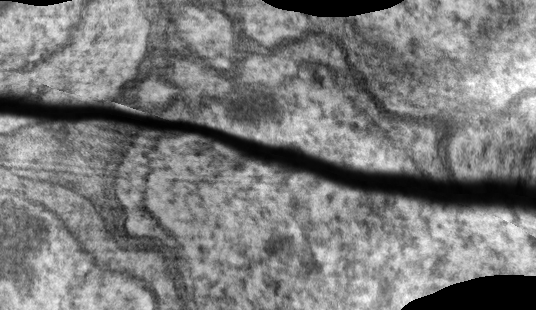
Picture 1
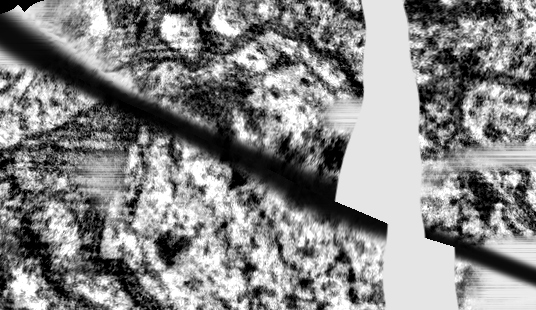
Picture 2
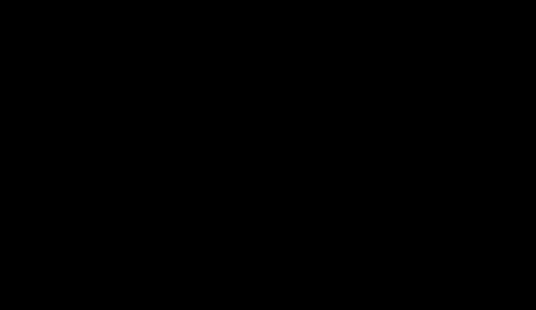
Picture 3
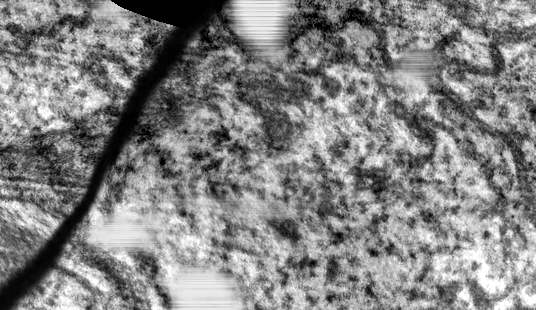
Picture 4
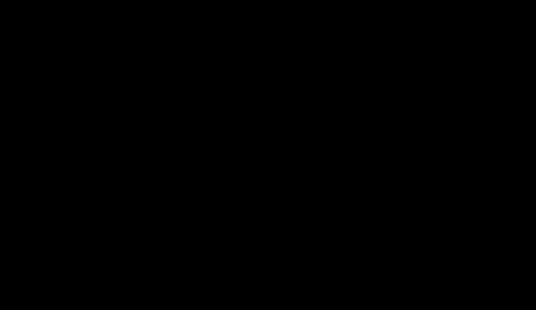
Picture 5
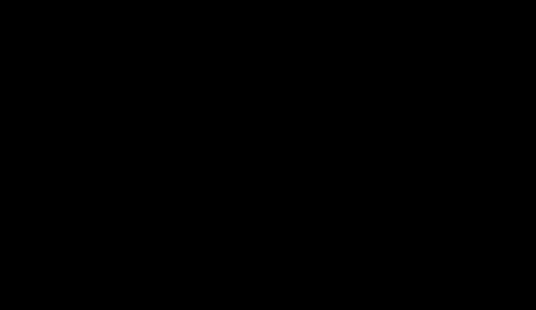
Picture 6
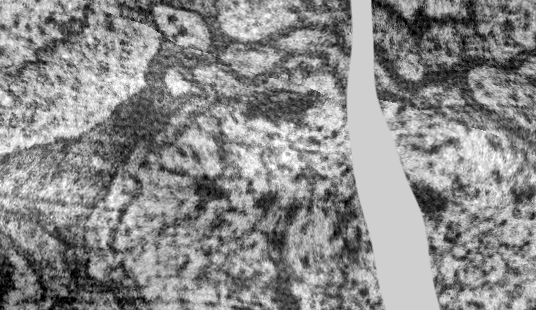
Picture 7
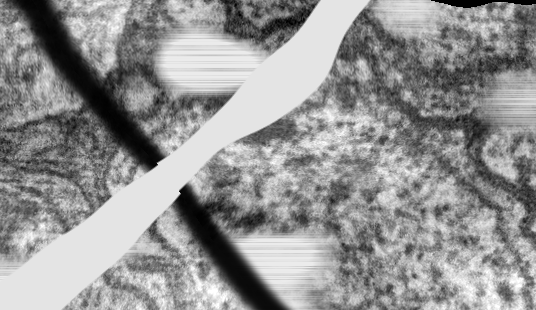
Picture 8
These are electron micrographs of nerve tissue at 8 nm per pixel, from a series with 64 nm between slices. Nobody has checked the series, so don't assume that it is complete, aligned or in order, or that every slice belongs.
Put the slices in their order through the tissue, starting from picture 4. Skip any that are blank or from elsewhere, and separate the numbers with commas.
4, 2, 7, 1, 8

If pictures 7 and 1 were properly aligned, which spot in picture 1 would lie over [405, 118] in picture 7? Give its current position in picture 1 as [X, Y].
[340, 135]

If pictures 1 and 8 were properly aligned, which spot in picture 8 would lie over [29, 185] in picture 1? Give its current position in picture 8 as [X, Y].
[26, 175]

